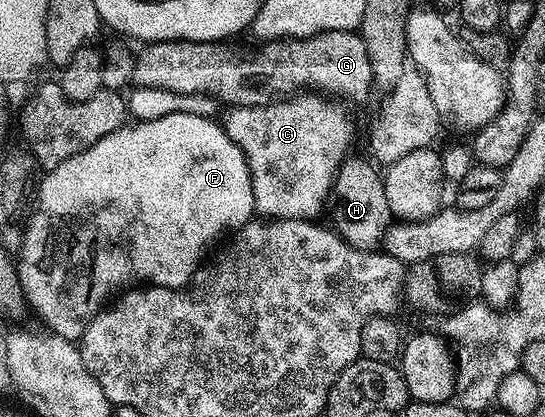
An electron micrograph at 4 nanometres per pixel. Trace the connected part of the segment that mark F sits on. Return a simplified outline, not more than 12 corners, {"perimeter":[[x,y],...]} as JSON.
{"perimeter":[[135,122],[38,181],[19,284],[82,341],[256,215],[226,127]]}

